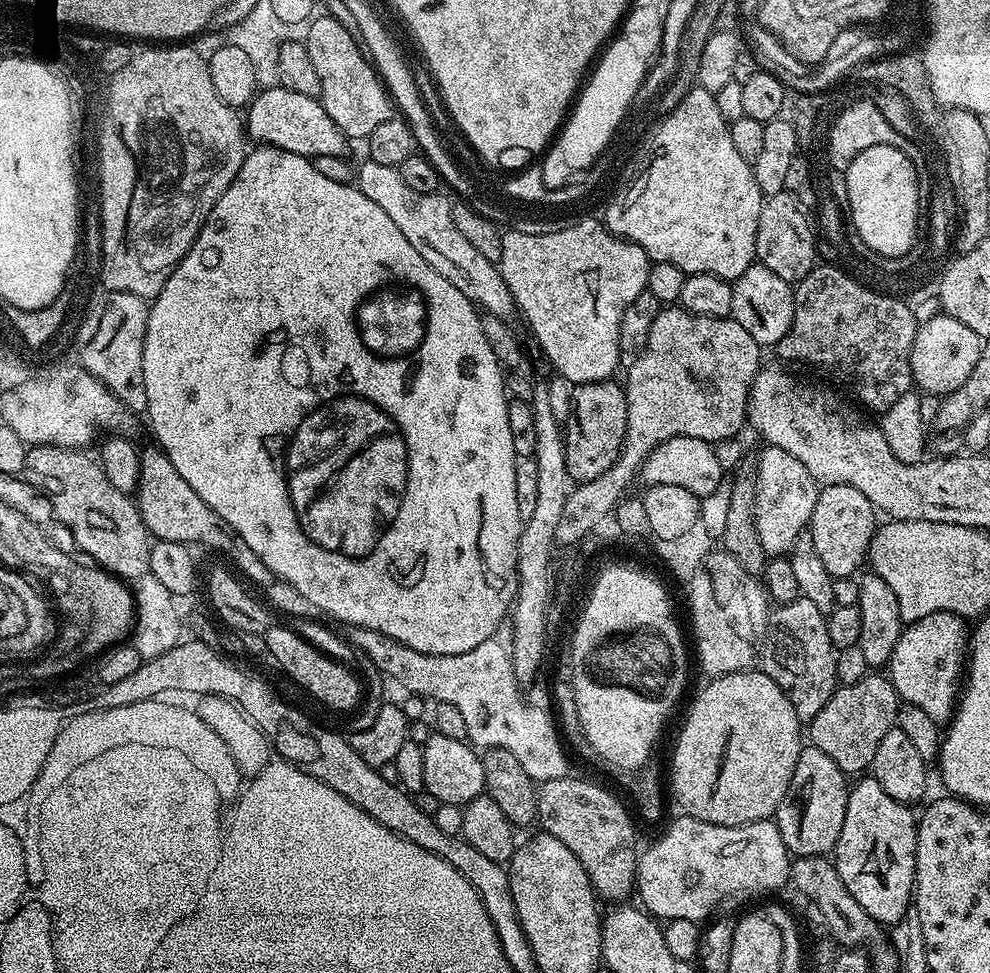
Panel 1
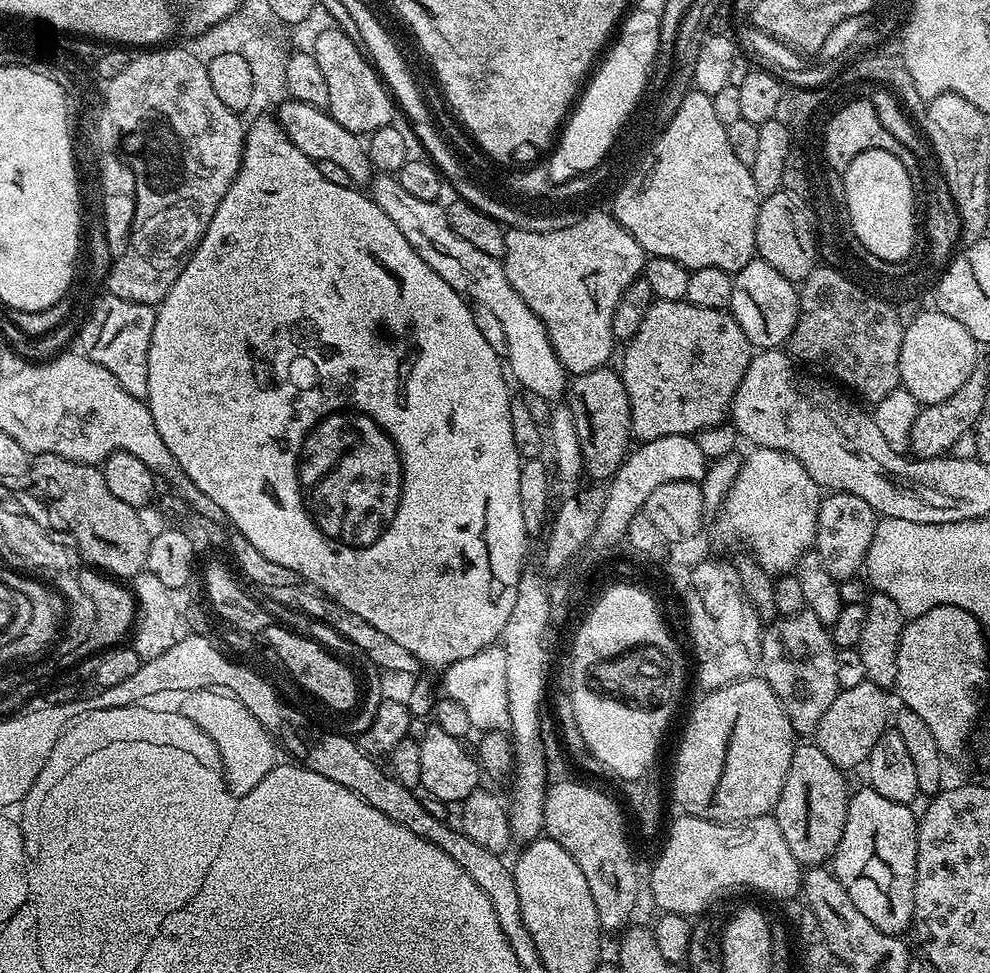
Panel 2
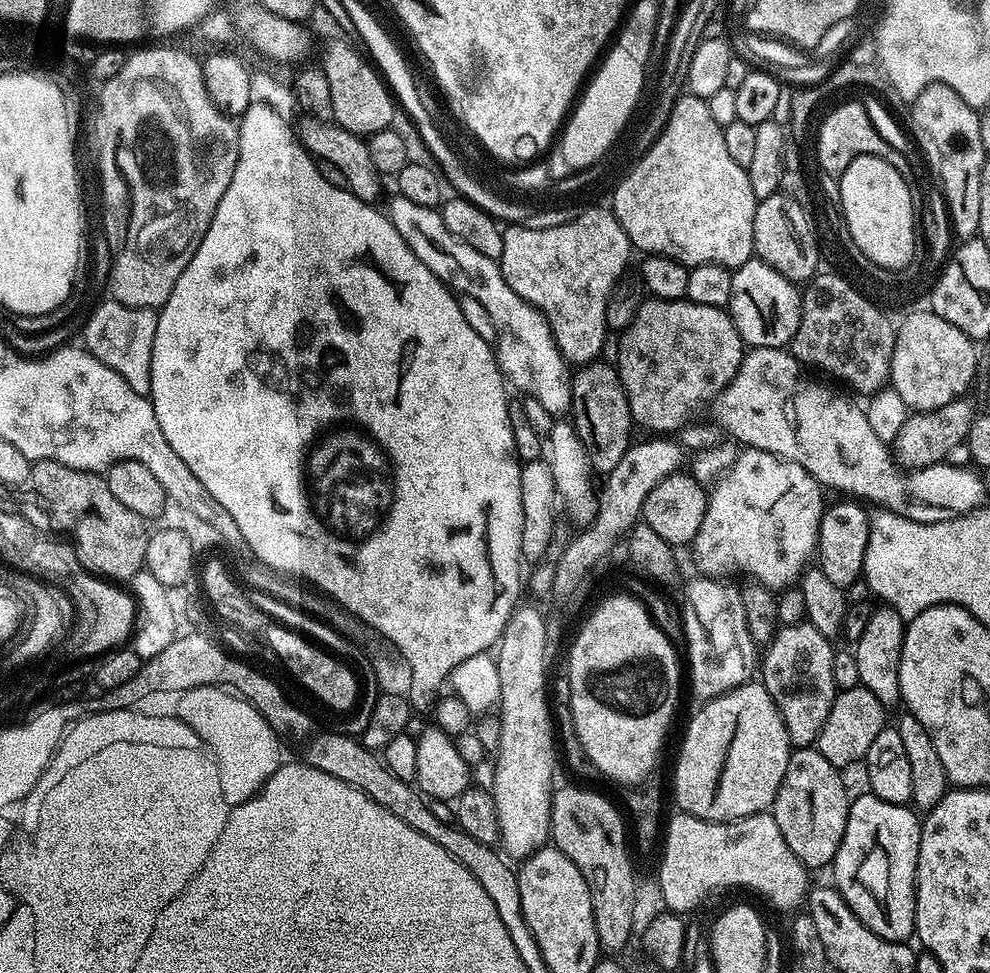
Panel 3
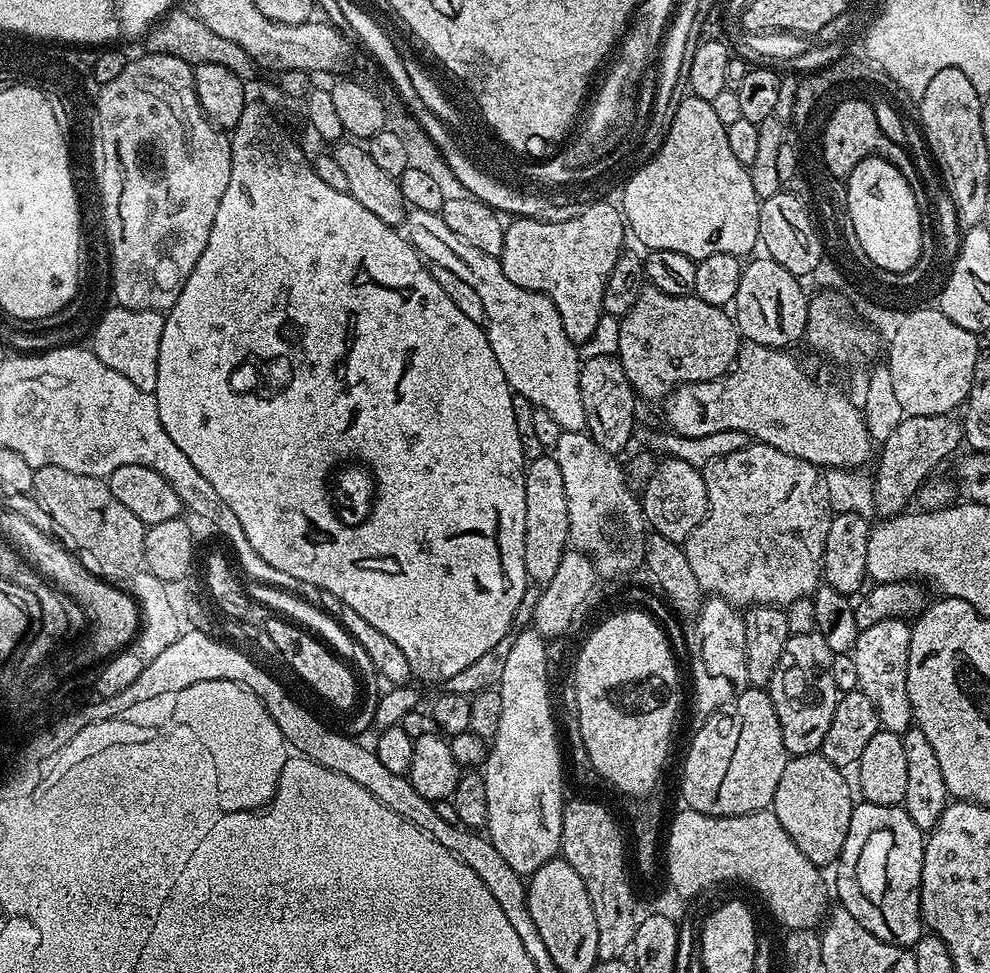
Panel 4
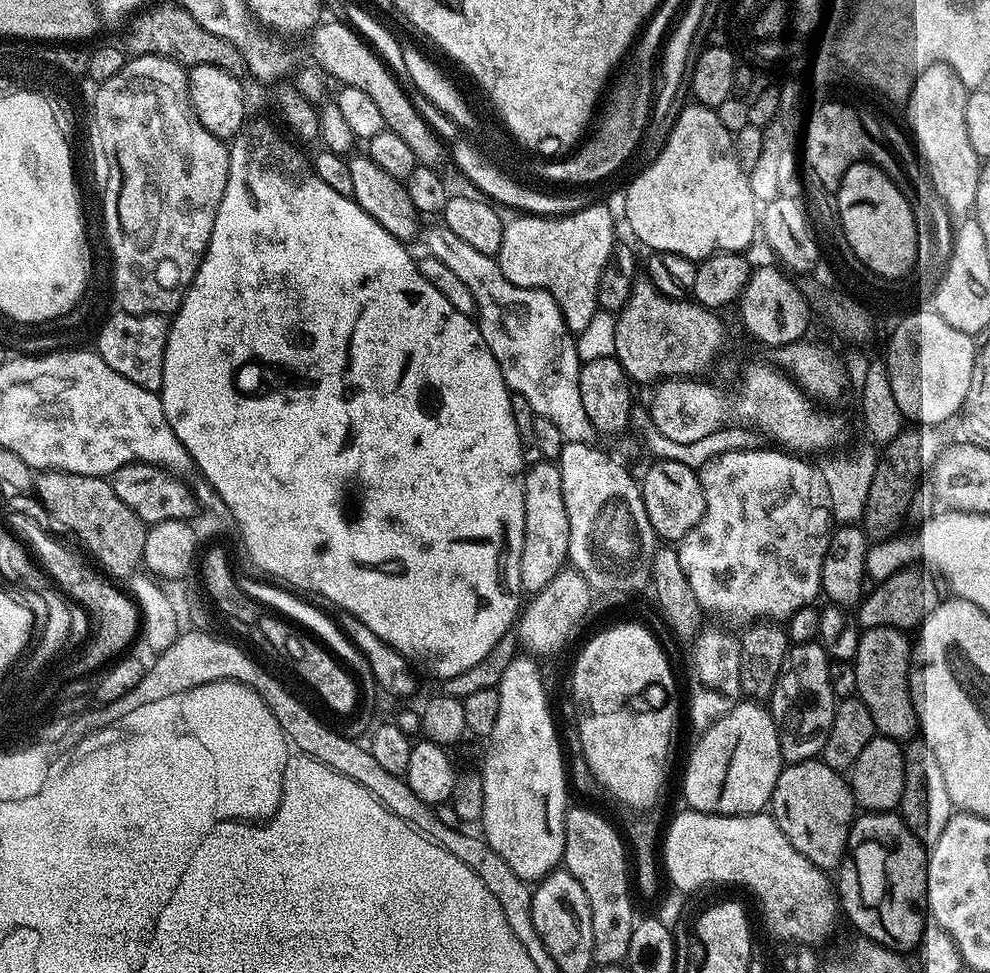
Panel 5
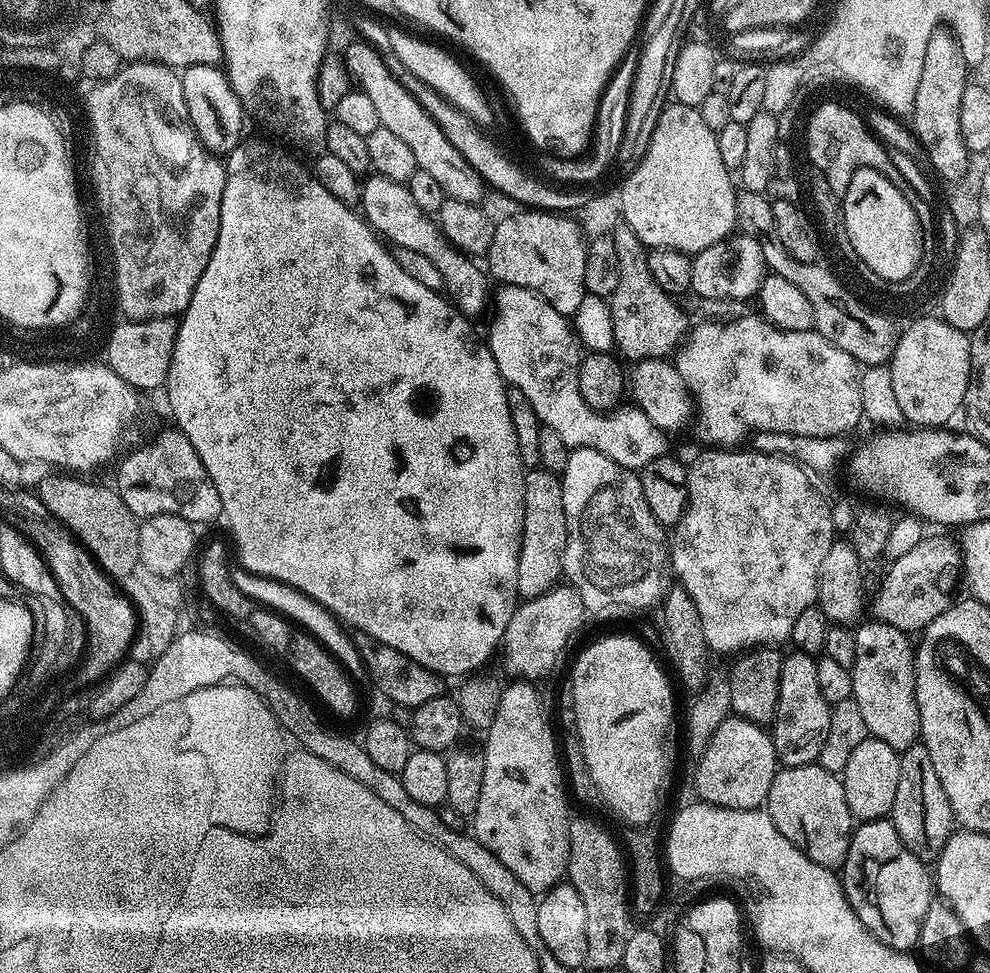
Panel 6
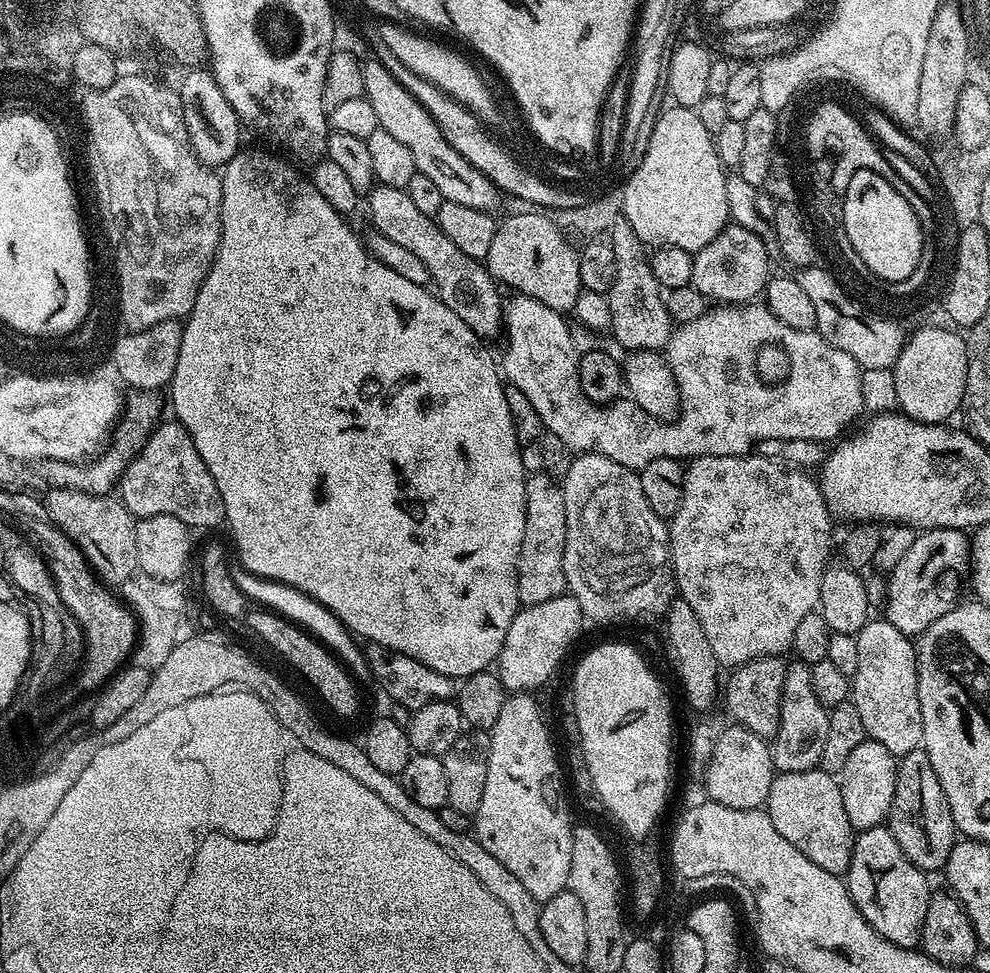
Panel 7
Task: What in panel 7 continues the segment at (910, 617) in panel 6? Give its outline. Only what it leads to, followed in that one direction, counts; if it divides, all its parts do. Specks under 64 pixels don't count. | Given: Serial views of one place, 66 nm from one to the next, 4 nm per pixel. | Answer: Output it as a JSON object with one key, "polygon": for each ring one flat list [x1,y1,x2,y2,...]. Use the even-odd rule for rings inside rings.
{"polygon":[[930,528,921,531,914,546,910,546,909,552,902,557,902,562,898,562,898,566,894,566,887,577,888,597,884,599,883,619,898,626,898,630,902,630,910,638,919,637,927,628,934,626,934,622,938,622,942,614,950,614,950,610,956,607,961,599,960,591,966,588,969,576,970,536,967,531,959,528]]}

